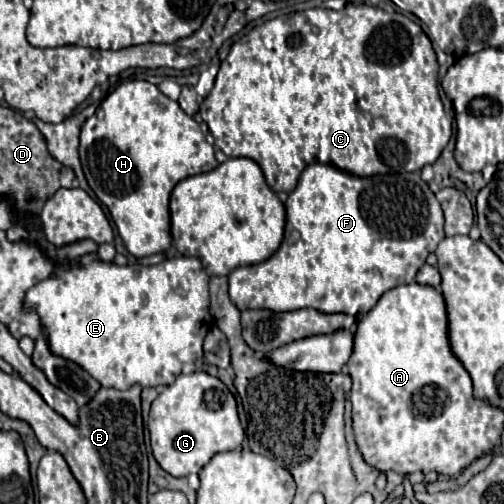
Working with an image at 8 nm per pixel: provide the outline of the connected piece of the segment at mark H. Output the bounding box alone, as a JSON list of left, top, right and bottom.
[80,80,218,258]

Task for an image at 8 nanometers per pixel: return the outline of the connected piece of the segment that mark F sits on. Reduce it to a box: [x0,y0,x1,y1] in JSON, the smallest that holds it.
[228,162,444,318]

